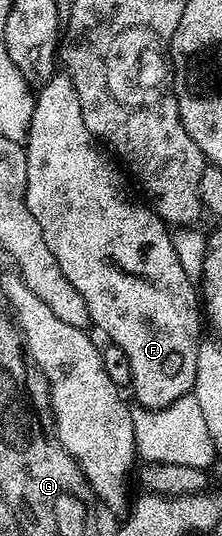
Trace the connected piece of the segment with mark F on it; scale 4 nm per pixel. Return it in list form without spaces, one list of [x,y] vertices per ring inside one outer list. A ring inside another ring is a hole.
[[[54,73],[53,79],[44,83],[36,91],[33,100],[33,115],[29,125],[29,137],[24,143],[24,147],[27,156],[27,192],[25,193],[27,208],[31,212],[31,216],[35,216],[35,220],[39,220],[39,228],[43,228],[43,240],[47,244],[47,248],[51,248],[55,260],[59,260],[59,268],[63,268],[63,276],[67,276],[67,280],[71,280],[71,285],[79,291],[79,296],[83,296],[83,300],[87,304],[90,323],[94,327],[98,326],[109,337],[108,341],[112,345],[123,348],[123,352],[127,352],[127,360],[131,360],[131,376],[133,377],[131,393],[137,397],[136,405],[147,410],[161,410],[164,406],[170,406],[175,400],[186,397],[196,384],[196,356],[198,346],[203,341],[203,335],[201,335],[203,310],[199,305],[198,287],[195,285],[194,279],[189,278],[187,272],[183,272],[183,264],[179,264],[179,256],[173,247],[173,234],[170,227],[162,222],[160,216],[148,205],[140,206],[139,203],[132,202],[125,195],[125,190],[121,187],[121,174],[109,163],[110,155],[95,141],[87,124],[83,124],[79,96],[75,92],[69,74]]]

